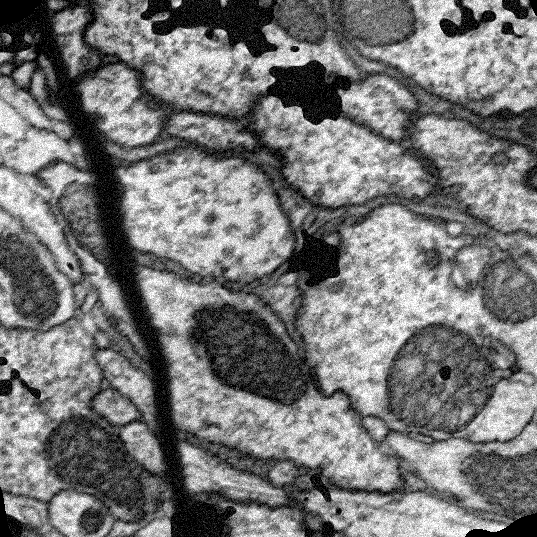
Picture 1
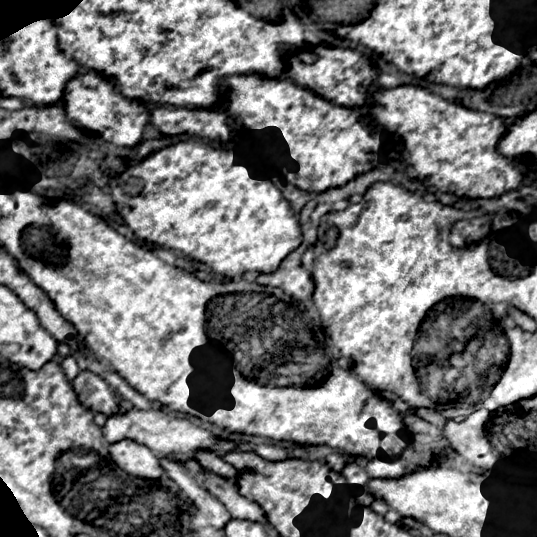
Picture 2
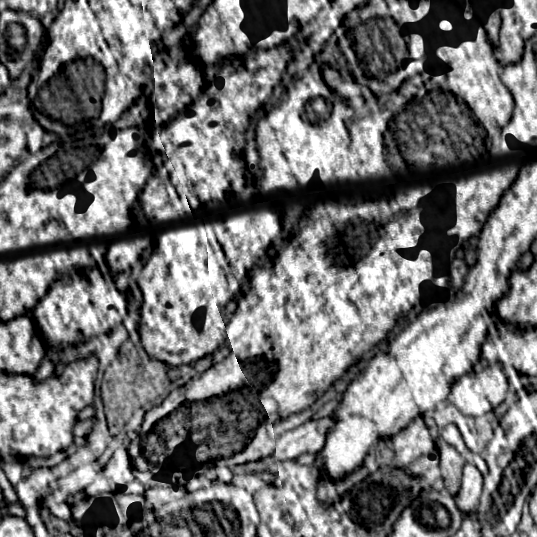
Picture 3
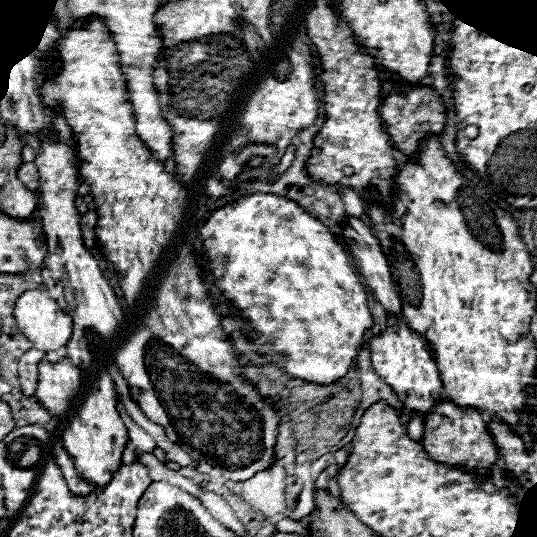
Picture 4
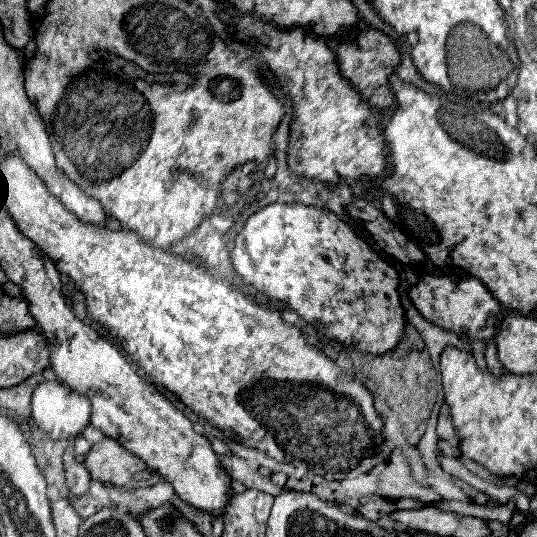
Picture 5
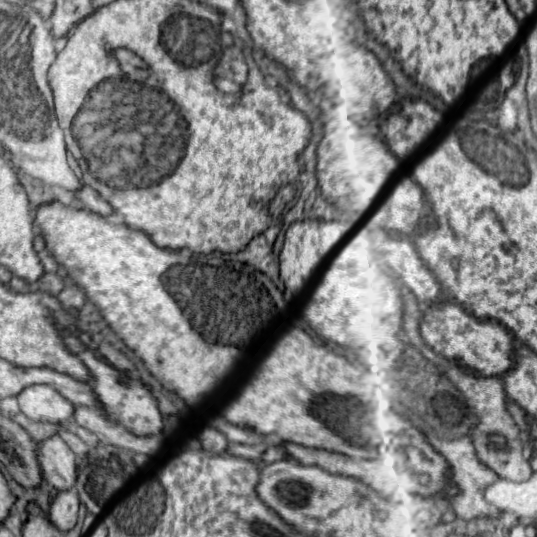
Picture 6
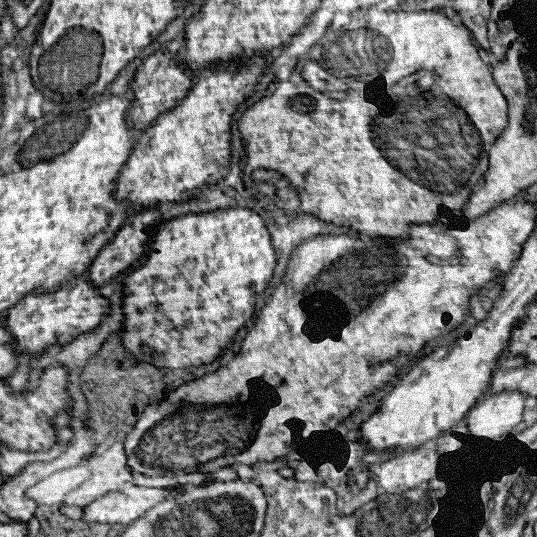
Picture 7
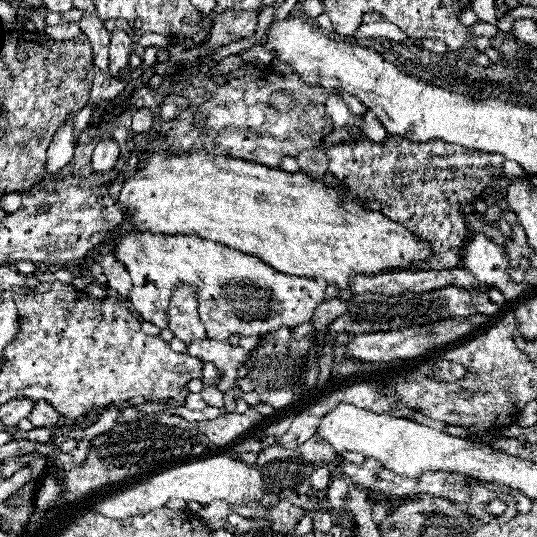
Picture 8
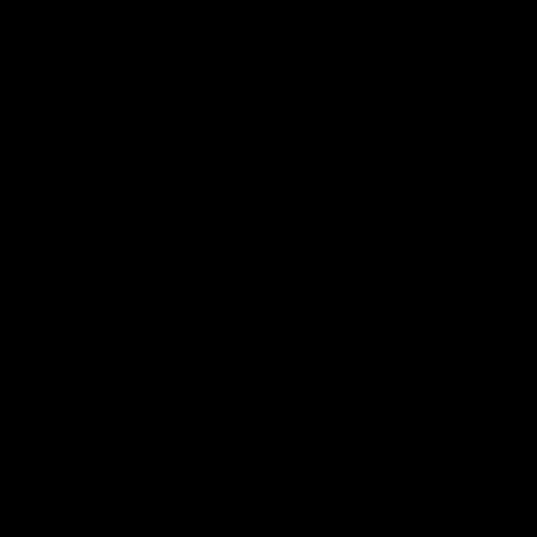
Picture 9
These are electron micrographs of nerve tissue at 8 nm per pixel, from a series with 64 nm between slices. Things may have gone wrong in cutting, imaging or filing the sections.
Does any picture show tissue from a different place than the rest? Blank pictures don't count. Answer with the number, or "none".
8

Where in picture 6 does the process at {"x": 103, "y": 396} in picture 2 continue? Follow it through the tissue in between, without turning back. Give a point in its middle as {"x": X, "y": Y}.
{"x": 212, "y": 441}

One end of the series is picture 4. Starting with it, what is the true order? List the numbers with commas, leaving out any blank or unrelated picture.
4, 5, 3, 7, 1, 6, 2

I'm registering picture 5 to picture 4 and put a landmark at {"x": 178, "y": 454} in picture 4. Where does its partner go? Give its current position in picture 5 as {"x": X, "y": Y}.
{"x": 287, "y": 466}

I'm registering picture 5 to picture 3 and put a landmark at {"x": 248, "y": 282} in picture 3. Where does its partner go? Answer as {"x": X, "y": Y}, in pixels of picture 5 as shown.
{"x": 286, "y": 311}

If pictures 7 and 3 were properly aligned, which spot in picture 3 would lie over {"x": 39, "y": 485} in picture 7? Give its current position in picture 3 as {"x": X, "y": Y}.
{"x": 36, "y": 487}

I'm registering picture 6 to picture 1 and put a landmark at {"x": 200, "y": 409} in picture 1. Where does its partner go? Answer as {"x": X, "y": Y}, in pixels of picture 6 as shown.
{"x": 179, "y": 361}

